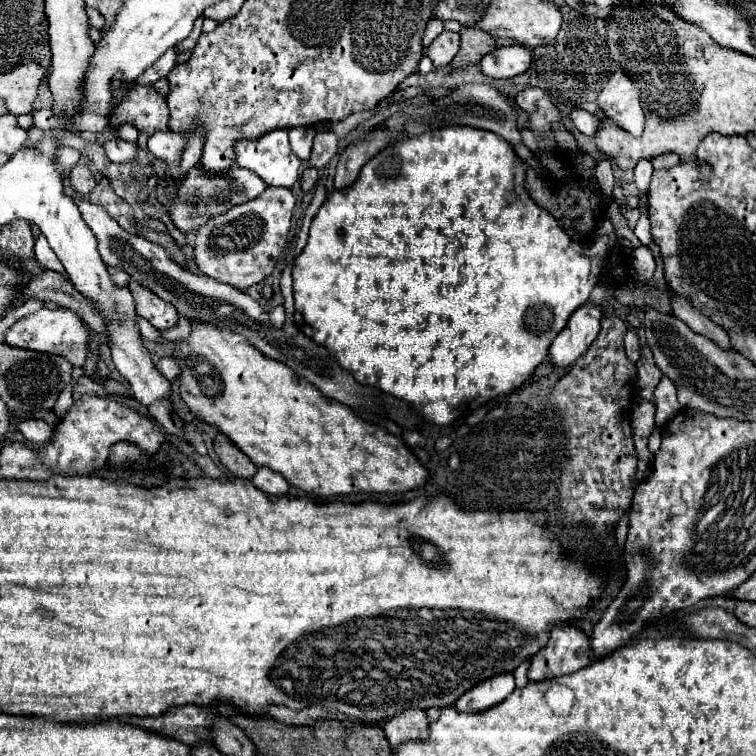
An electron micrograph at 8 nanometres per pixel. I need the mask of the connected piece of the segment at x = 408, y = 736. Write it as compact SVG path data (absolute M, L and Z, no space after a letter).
M407 710L393 720L383 724L385 736L391 744L391 748L397 748L403 742L417 742L427 740L429 736L429 720L423 710Z

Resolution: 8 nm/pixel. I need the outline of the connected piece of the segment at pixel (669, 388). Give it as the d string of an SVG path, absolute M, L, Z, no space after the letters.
M661 378L659 386L655 388L655 400L657 400L657 426L667 424L677 412L679 412L679 400L675 384L669 378Z

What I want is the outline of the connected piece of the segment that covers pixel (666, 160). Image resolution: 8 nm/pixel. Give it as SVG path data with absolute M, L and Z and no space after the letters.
M667 152L667 154L661 154L657 158L651 158L651 164L653 168L671 168L679 162L679 156L673 154L673 152Z

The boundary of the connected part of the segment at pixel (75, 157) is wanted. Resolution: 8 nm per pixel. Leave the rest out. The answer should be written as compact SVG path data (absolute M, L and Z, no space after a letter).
M61 146L57 150L57 164L61 164L65 170L71 170L73 166L77 166L79 162L79 152L73 150L73 148L67 148L67 146Z

